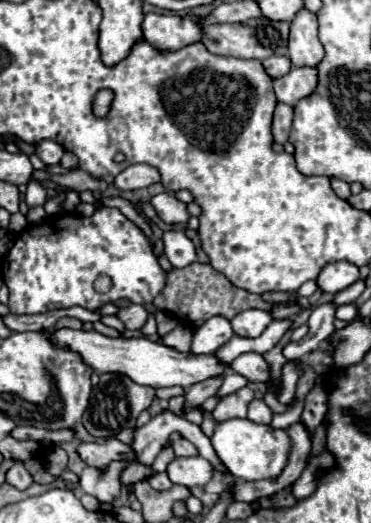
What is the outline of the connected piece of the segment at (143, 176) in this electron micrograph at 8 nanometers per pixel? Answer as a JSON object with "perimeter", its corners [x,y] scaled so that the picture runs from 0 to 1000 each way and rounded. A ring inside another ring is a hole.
{"perimeter":[[[350,315],[340,319],[329,331],[318,331],[307,338],[307,358],[313,361],[329,361],[329,365],[361,365],[361,361],[383,361],[383,358],[399,358],[410,350],[426,350],[431,346],[431,335],[415,319],[404,315]]]}

